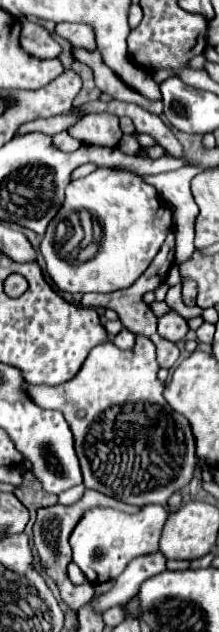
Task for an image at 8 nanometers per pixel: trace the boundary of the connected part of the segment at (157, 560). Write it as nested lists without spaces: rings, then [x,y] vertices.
[[[149,553],[149,555],[143,555],[143,557],[135,557],[127,569],[115,579],[115,587],[99,597],[95,601],[95,609],[99,611],[107,611],[111,605],[123,605],[127,603],[131,597],[135,597],[135,593],[139,591],[139,585],[157,575],[157,573],[163,573],[167,567],[163,565],[163,553]]]

